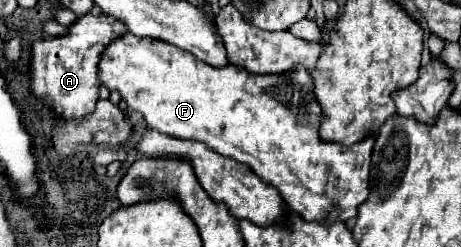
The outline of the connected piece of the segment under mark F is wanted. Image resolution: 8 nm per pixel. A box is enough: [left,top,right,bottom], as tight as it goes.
[98,32,374,222]

